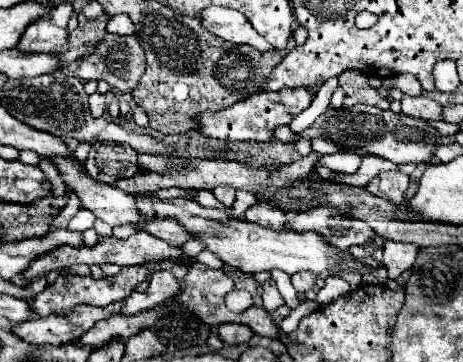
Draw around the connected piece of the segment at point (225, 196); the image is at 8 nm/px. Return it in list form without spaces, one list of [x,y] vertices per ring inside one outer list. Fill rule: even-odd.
[[[218,186],[218,188],[214,188],[212,192],[214,192],[214,196],[216,196],[216,200],[218,200],[220,204],[224,204],[226,208],[230,208],[230,206],[232,206],[232,202],[234,202],[234,194],[236,194],[236,190],[234,190],[234,188]]]

